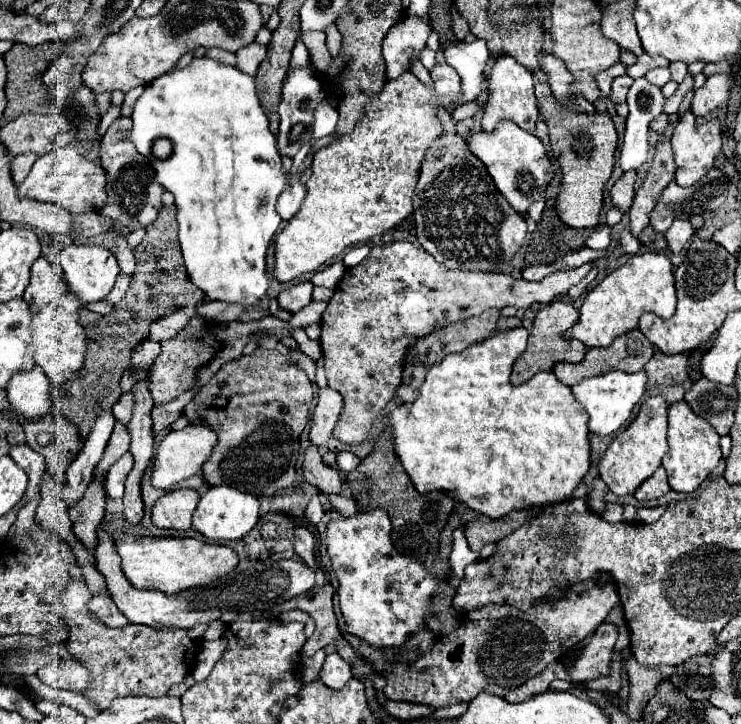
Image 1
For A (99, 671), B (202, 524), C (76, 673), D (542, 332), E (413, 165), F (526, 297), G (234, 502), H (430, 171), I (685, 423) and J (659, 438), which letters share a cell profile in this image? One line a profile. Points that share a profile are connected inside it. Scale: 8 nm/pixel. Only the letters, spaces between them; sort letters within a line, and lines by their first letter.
A
B G
C
D
E
F
H
I
J

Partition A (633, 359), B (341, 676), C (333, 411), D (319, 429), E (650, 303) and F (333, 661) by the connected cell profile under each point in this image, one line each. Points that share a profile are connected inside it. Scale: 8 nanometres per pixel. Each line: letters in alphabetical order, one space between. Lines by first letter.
A
B F
C D
E

